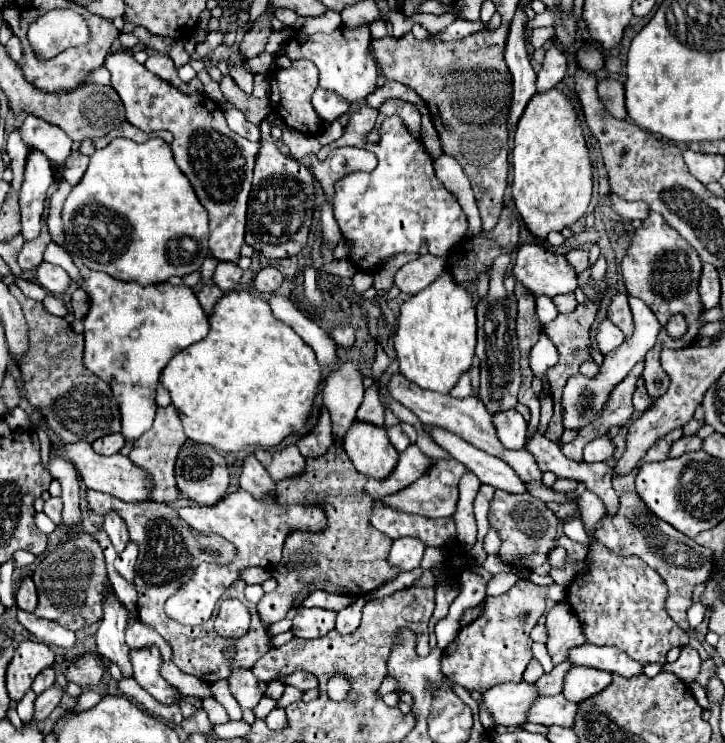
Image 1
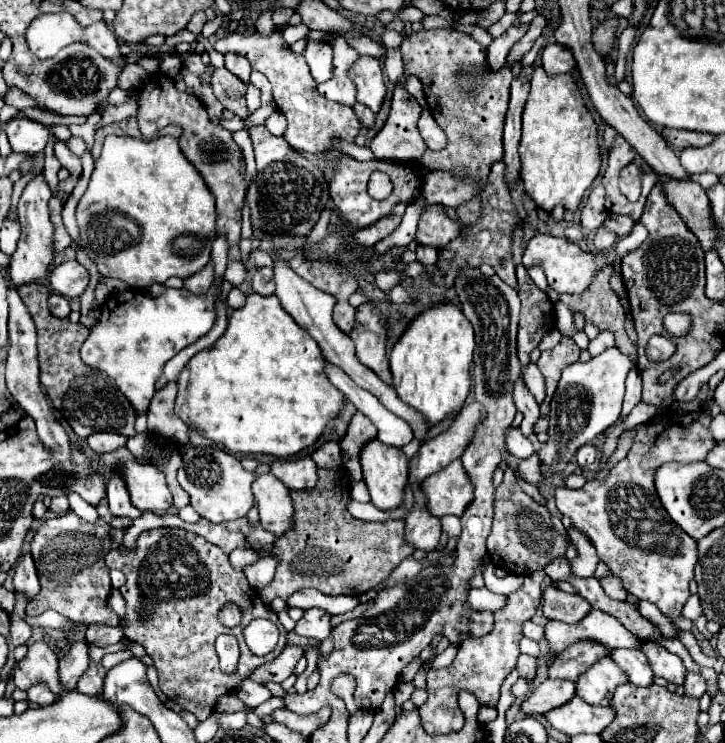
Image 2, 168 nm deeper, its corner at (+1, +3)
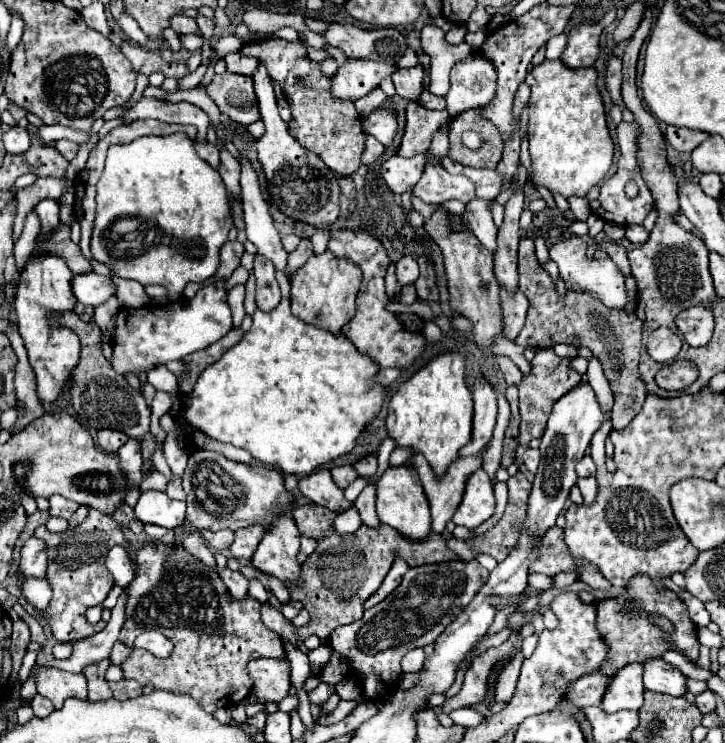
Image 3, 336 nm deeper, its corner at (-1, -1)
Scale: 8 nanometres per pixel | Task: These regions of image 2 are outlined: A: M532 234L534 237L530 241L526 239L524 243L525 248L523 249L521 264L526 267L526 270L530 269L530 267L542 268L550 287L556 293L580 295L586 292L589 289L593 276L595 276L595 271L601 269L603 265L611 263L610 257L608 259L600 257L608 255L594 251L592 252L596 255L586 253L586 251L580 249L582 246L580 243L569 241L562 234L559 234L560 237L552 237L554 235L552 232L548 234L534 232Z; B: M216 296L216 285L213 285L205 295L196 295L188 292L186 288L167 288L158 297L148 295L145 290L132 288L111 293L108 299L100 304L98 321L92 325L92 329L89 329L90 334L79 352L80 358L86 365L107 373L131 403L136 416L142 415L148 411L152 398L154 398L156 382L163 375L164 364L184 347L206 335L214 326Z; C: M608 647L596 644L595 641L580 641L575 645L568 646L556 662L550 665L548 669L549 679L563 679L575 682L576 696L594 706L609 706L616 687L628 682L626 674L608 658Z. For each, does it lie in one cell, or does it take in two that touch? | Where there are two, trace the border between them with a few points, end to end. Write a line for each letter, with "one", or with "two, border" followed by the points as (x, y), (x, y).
A: one
B: one
C: two, border (607, 656), (603, 656), (595, 663), (592, 663), (574, 681)

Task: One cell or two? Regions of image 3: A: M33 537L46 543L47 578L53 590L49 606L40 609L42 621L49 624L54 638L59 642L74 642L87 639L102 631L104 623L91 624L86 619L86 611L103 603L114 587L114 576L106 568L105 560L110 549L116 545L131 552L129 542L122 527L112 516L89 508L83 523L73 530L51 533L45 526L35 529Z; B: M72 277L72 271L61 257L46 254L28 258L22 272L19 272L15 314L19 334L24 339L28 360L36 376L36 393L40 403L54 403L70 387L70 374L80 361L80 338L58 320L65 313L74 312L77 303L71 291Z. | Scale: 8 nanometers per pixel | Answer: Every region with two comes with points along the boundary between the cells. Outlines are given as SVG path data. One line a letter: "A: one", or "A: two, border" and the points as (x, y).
A: one
B: one

